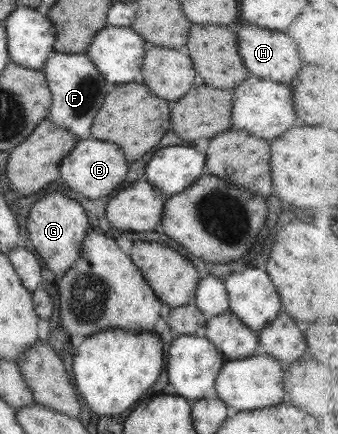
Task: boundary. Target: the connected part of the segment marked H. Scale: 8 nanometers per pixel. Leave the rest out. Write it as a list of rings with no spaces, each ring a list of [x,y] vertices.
[[[245,27],[237,31],[237,49],[239,57],[245,65],[245,69],[261,79],[271,79],[277,83],[289,83],[295,73],[299,71],[299,57],[295,51],[295,43],[291,37],[277,33],[277,31],[265,31],[259,27]]]

